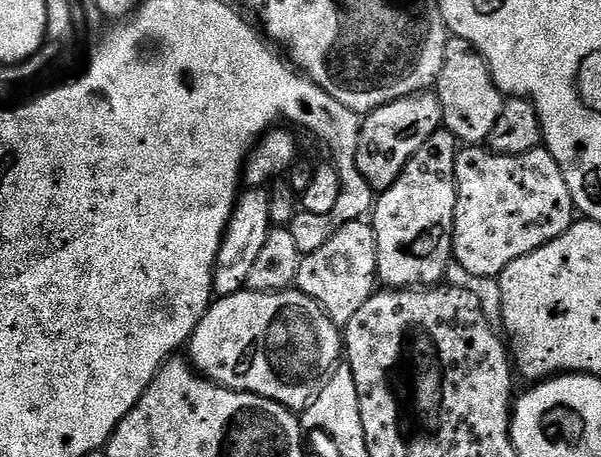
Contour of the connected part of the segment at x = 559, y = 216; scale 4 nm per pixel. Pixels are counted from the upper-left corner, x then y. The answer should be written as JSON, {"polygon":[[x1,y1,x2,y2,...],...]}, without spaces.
{"polygon":[[482,148,459,149,454,161,456,184,456,212,454,213,453,261,475,276,497,279,520,256,536,252,544,244,556,240,576,221,576,207,572,192,560,172,560,164,544,148,524,152,520,156,491,154]]}

